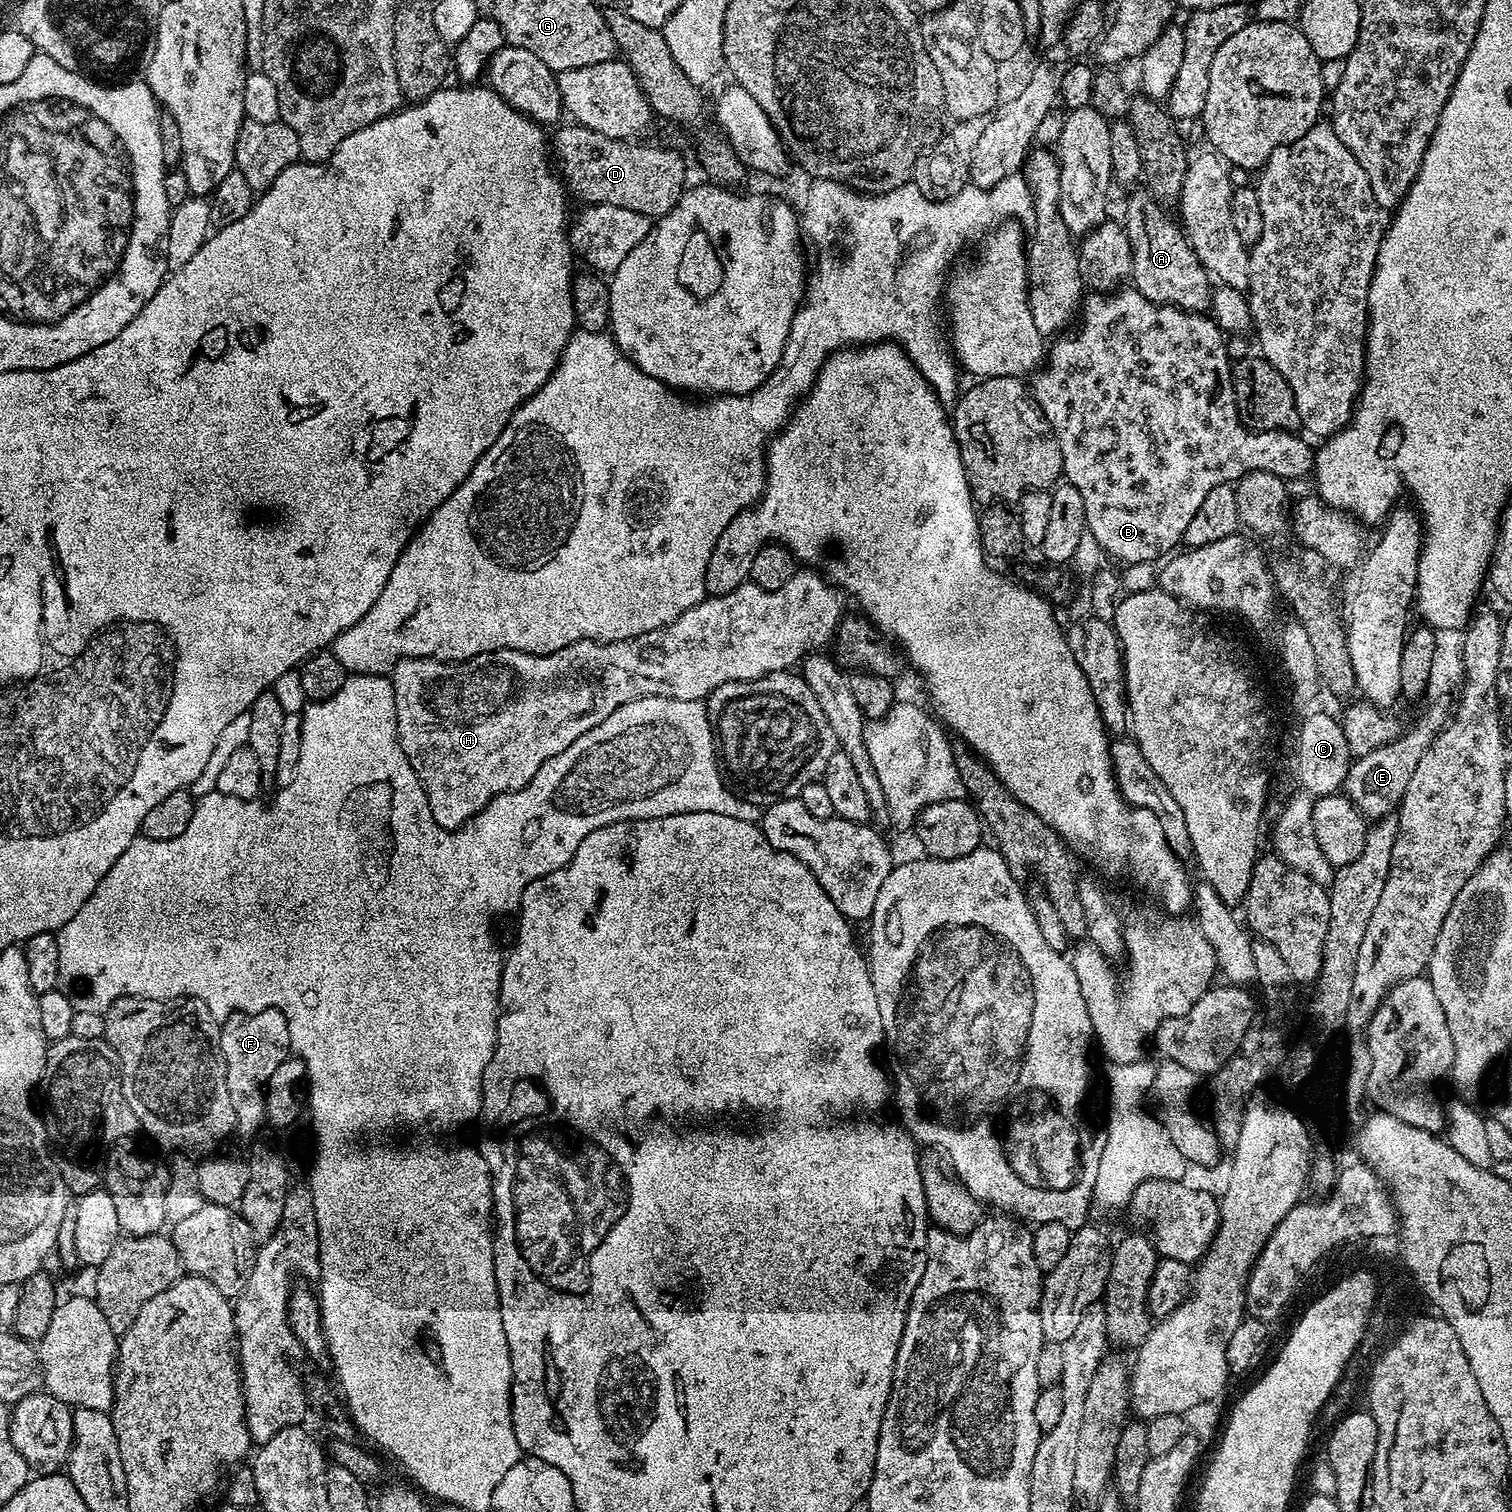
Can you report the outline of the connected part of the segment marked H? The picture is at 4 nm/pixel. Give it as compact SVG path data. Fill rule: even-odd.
M798 570L792 575L790 582L778 586L778 590L762 590L754 583L745 582L737 584L731 592L721 596L709 595L701 604L696 604L690 610L686 610L686 614L682 614L674 622L670 622L658 630L650 630L646 634L638 634L629 640L615 640L609 644L602 644L599 640L583 640L582 642L574 642L562 650L554 650L545 656L514 650L513 648L503 648L475 656L469 660L434 660L430 656L406 658L395 664L390 673L392 689L394 690L394 706L396 707L396 729L398 730L400 745L410 762L410 766L414 766L414 774L418 774L418 778L426 790L426 798L430 802L434 822L438 822L438 826L443 828L455 830L461 828L468 820L473 820L495 796L525 788L530 782L530 778L534 778L534 774L538 774L538 770L542 770L542 762L562 754L562 750L566 750L566 746L570 746L570 742L578 742L578 738L582 738L582 734L586 734L586 730L594 730L594 726L598 726L603 720L610 718L610 714L614 714L614 710L618 710L618 706L626 706L626 702L634 702L638 698L654 698L655 696L674 698L675 700L703 701L711 696L713 690L723 684L757 680L763 676L769 676L771 672L782 672L799 665L805 654L813 651L813 649L823 649L825 647L823 644L828 639L831 641L837 635L836 627L839 626L840 615L844 612L844 604L840 599L842 599L841 593L819 571Z

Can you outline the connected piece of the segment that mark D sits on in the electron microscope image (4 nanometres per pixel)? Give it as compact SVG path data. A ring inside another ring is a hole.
M568 122L565 128L559 128L550 136L551 155L560 159L559 171L562 173L565 189L573 197L581 196L585 205L622 206L622 210L634 210L634 214L659 218L680 201L680 195L686 190L684 179L687 178L688 172L684 169L683 158L672 148L651 148L648 144L640 144L644 142L606 138L606 134L598 134L575 122Z

